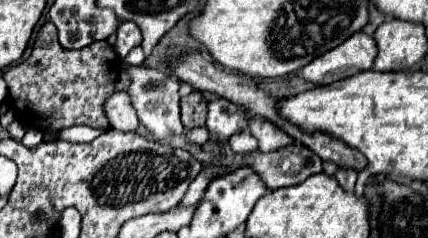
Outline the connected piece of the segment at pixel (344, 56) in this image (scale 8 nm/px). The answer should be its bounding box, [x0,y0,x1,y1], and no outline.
[301,31,377,85]

